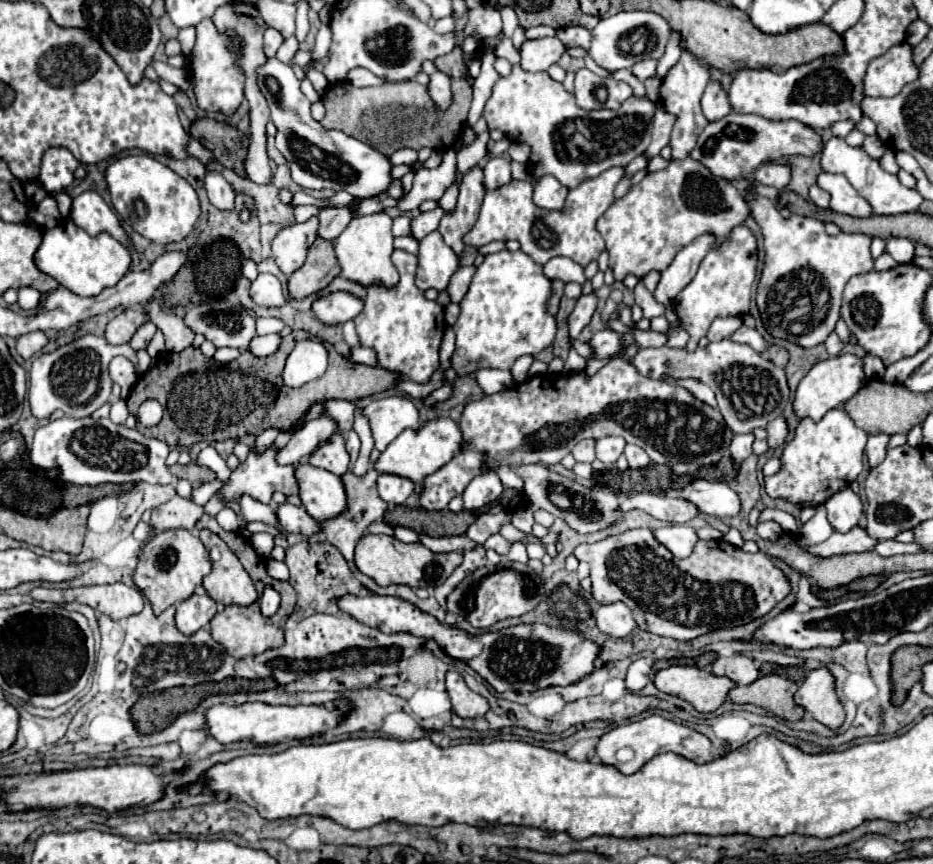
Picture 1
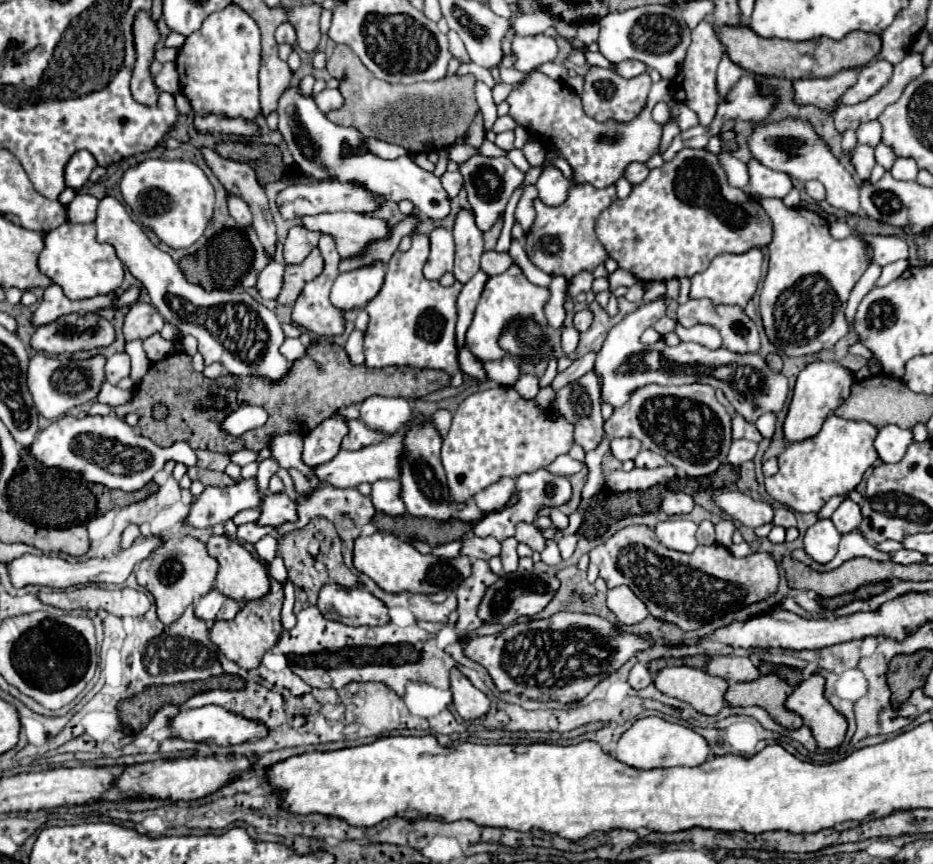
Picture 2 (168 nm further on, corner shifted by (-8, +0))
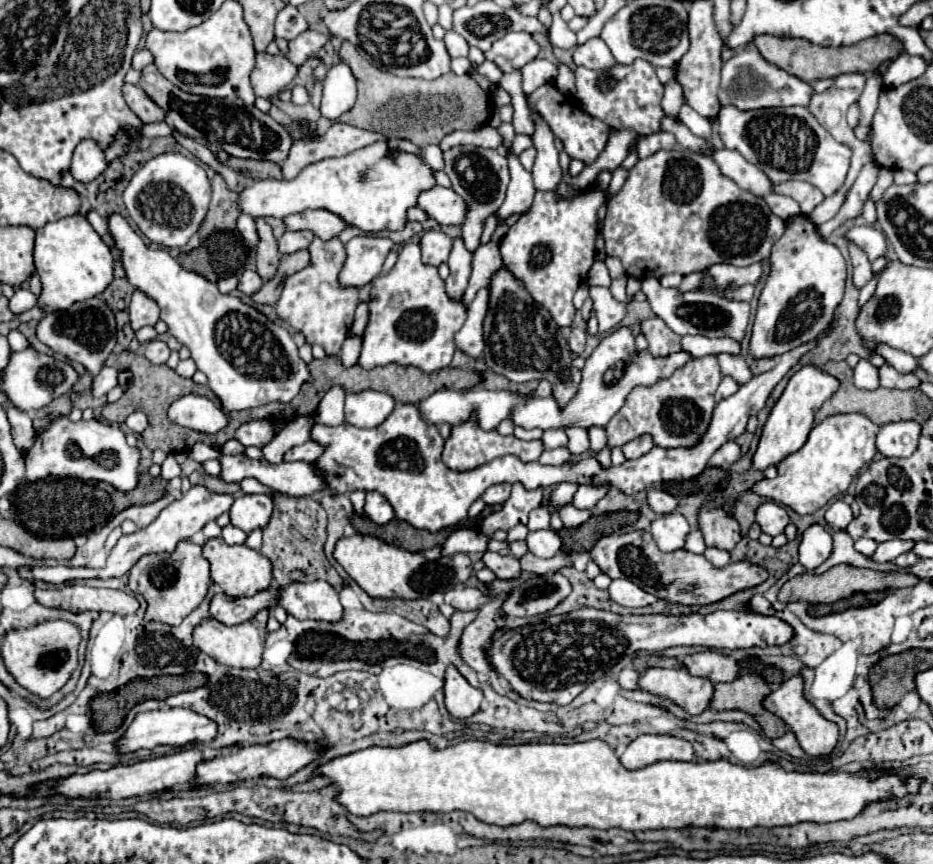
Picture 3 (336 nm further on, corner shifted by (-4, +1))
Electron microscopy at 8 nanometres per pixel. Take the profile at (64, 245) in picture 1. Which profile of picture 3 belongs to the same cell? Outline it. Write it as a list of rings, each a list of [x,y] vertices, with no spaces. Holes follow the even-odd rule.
[[[67,216],[37,230],[35,268],[41,276],[41,310],[65,310],[75,302],[99,296],[113,282],[113,256],[109,246],[81,216]]]

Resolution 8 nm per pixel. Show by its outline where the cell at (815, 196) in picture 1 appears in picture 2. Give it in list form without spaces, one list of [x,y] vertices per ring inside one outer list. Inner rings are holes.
[[[807,181],[805,183],[805,193],[813,199],[813,201],[823,201],[825,199],[825,187],[819,181]]]

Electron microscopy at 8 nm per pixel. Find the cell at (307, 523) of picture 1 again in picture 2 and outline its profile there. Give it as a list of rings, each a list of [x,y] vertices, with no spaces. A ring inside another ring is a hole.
[[[269,493],[263,497],[263,503],[259,505],[259,519],[255,521],[257,525],[269,525],[269,527],[279,527],[287,521],[295,521],[295,501],[289,499],[285,493]]]

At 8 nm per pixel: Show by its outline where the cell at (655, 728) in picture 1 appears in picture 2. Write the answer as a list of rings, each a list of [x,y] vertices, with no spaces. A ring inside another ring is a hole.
[[[645,717],[645,719],[637,719],[633,723],[631,729],[627,729],[623,733],[623,737],[617,743],[615,749],[615,757],[635,769],[655,769],[655,767],[677,767],[677,765],[701,765],[707,761],[711,749],[707,745],[707,741],[695,733],[693,729],[679,725],[679,723],[671,723],[659,717]]]

